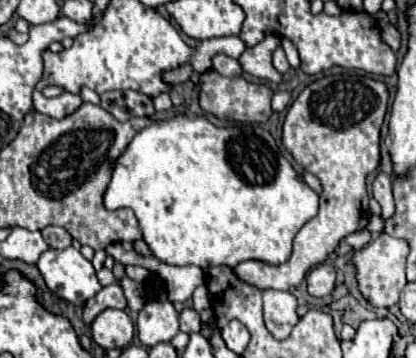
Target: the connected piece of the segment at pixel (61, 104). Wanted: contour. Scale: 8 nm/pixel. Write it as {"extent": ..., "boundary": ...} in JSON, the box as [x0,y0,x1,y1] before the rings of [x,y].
{"extent":[33,91,83,119],"boundary":[[[39,91],[33,93],[33,109],[49,115],[53,119],[63,119],[65,115],[71,115],[73,111],[77,111],[81,107],[81,103],[83,103],[83,99],[79,95],[73,95],[67,91],[55,99],[47,99]]]}

